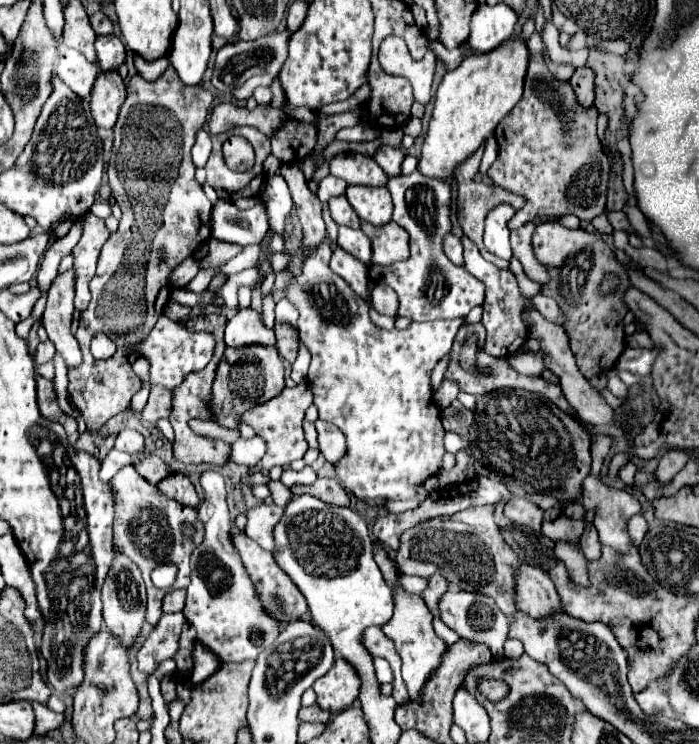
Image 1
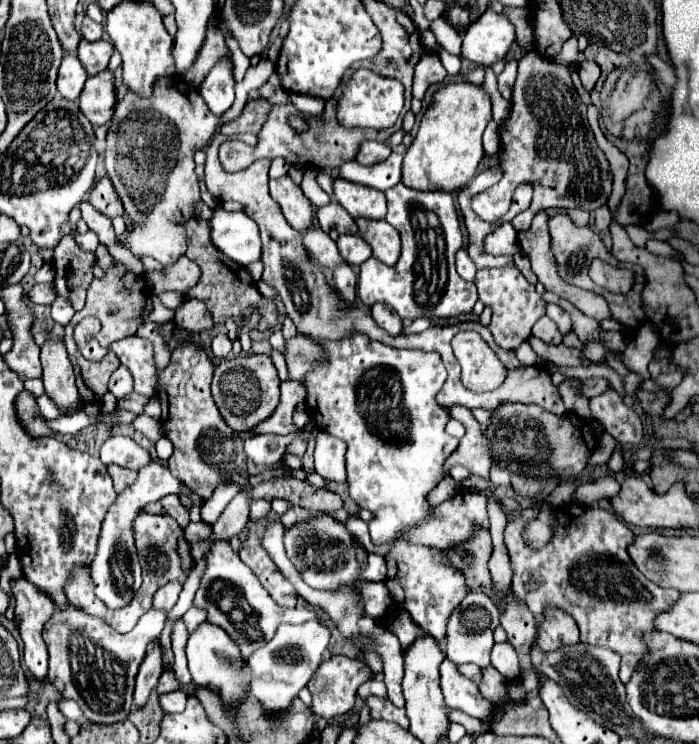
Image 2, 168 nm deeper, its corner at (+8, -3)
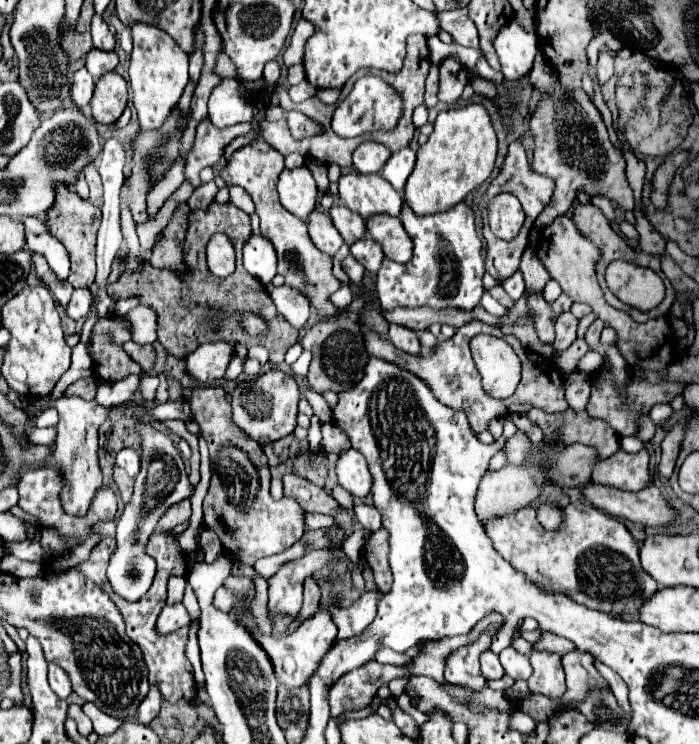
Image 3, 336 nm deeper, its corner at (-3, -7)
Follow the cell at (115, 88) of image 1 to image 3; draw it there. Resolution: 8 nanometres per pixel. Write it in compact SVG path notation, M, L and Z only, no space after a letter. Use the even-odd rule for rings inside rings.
M108 72L96 80L92 96L92 116L98 124L114 124L128 102L128 84L118 72Z

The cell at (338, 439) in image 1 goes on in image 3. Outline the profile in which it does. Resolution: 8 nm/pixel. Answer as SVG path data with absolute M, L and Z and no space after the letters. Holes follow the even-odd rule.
M354 448L340 454L336 462L336 474L340 480L340 486L348 490L356 498L366 498L372 488L372 474L368 470L368 464L360 452Z

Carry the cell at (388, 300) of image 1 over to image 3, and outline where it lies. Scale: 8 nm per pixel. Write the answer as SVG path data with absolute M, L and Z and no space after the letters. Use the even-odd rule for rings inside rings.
M390 326L390 342L392 342L398 350L402 350L402 352L406 352L406 354L414 354L414 356L416 356L416 354L422 352L416 332L412 332L412 330L404 328L404 326Z

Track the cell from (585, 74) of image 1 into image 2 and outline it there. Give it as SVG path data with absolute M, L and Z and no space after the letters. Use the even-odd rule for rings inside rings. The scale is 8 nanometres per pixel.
M585 60L585 62L581 62L581 66L579 66L579 78L581 78L581 84L583 84L583 88L587 90L587 92L591 92L593 90L593 86L595 86L595 82L599 80L599 66L595 64L595 62L591 62L591 60Z

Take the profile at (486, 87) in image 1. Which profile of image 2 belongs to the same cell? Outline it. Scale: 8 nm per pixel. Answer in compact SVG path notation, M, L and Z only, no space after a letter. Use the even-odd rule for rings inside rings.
M469 80L443 84L431 100L431 106L421 118L419 132L413 144L407 148L403 158L403 178L401 182L409 188L421 192L445 190L455 192L463 188L473 176L483 158L481 136L493 118L493 102L485 92L483 84L473 84Z

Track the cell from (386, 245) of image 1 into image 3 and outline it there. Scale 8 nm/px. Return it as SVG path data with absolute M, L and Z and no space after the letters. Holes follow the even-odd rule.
M376 214L366 220L368 234L382 246L384 256L396 262L408 262L412 258L412 240L406 234L400 218L388 214Z

